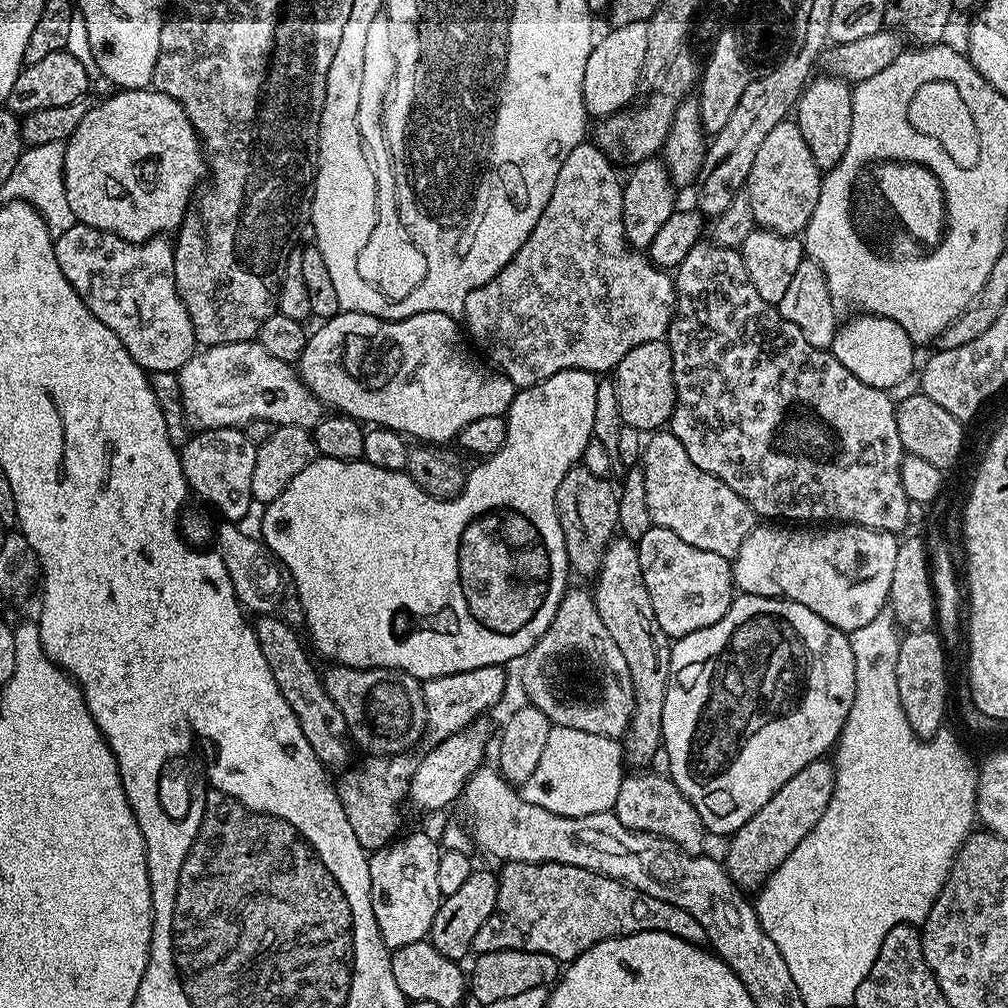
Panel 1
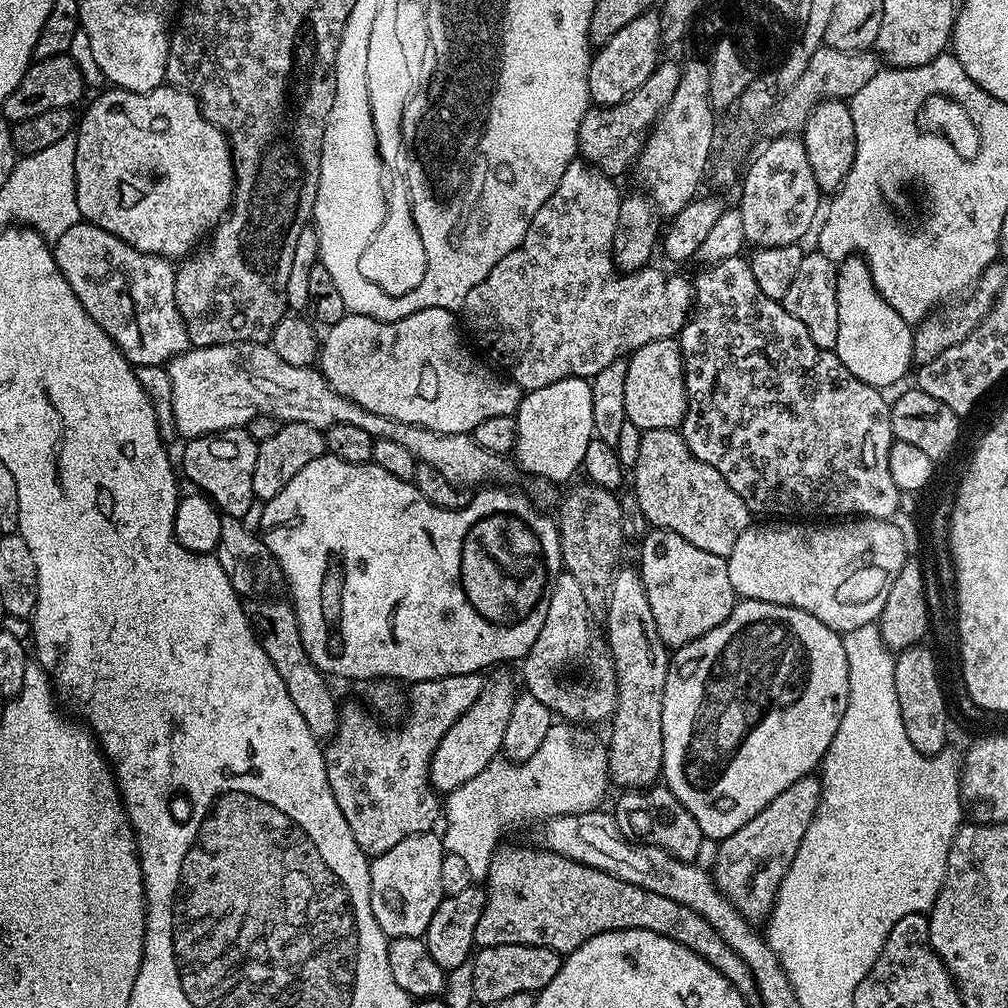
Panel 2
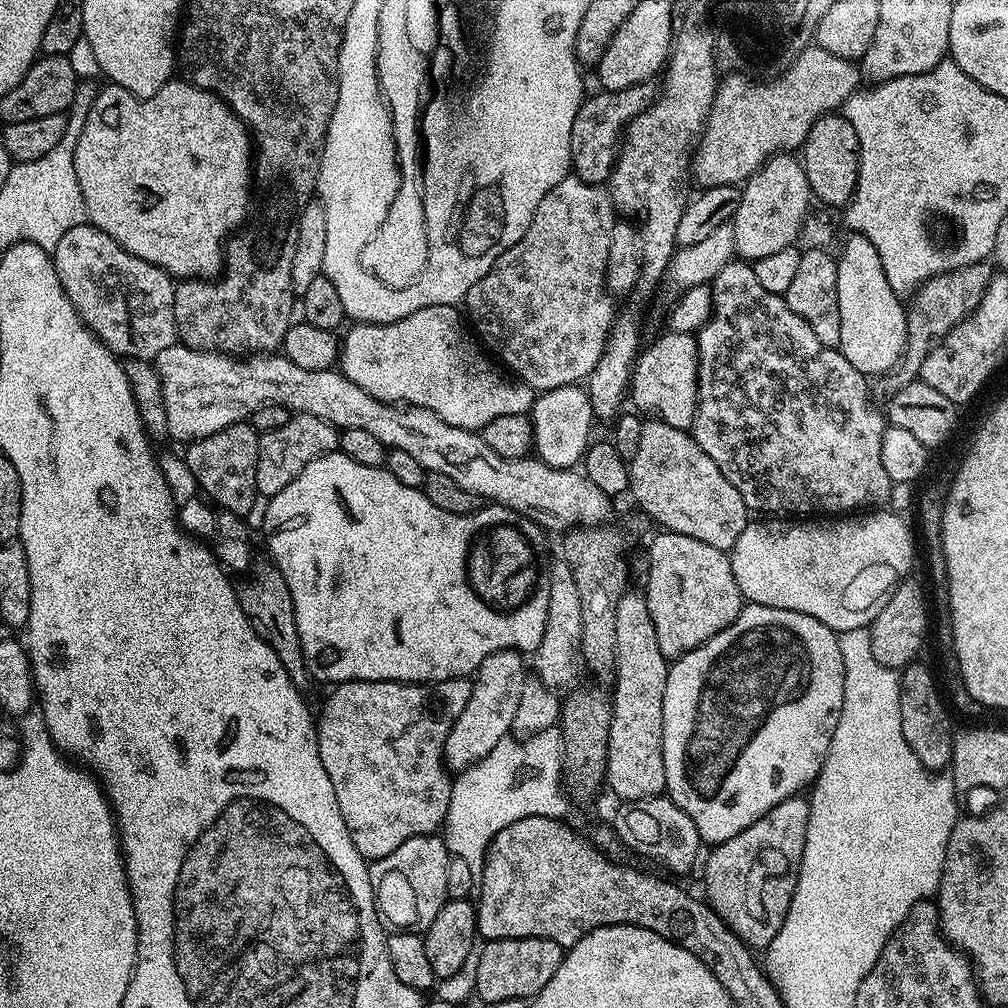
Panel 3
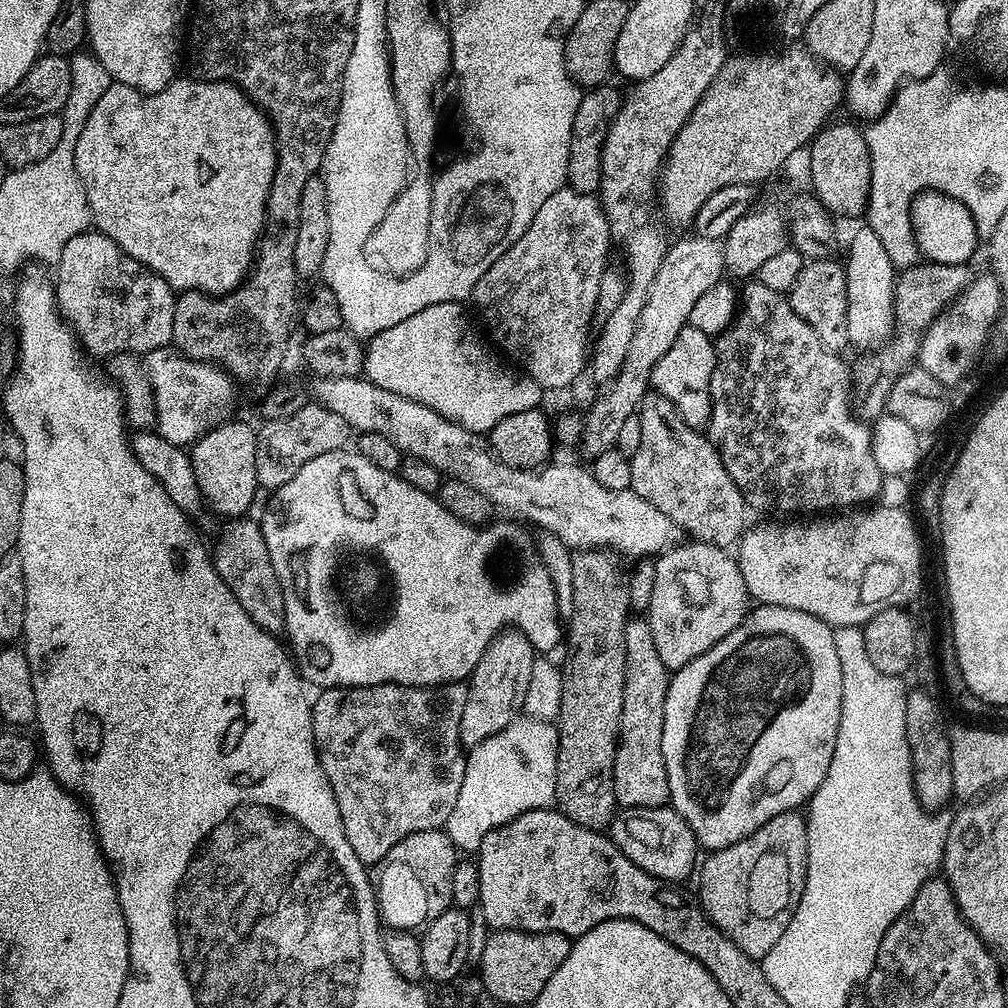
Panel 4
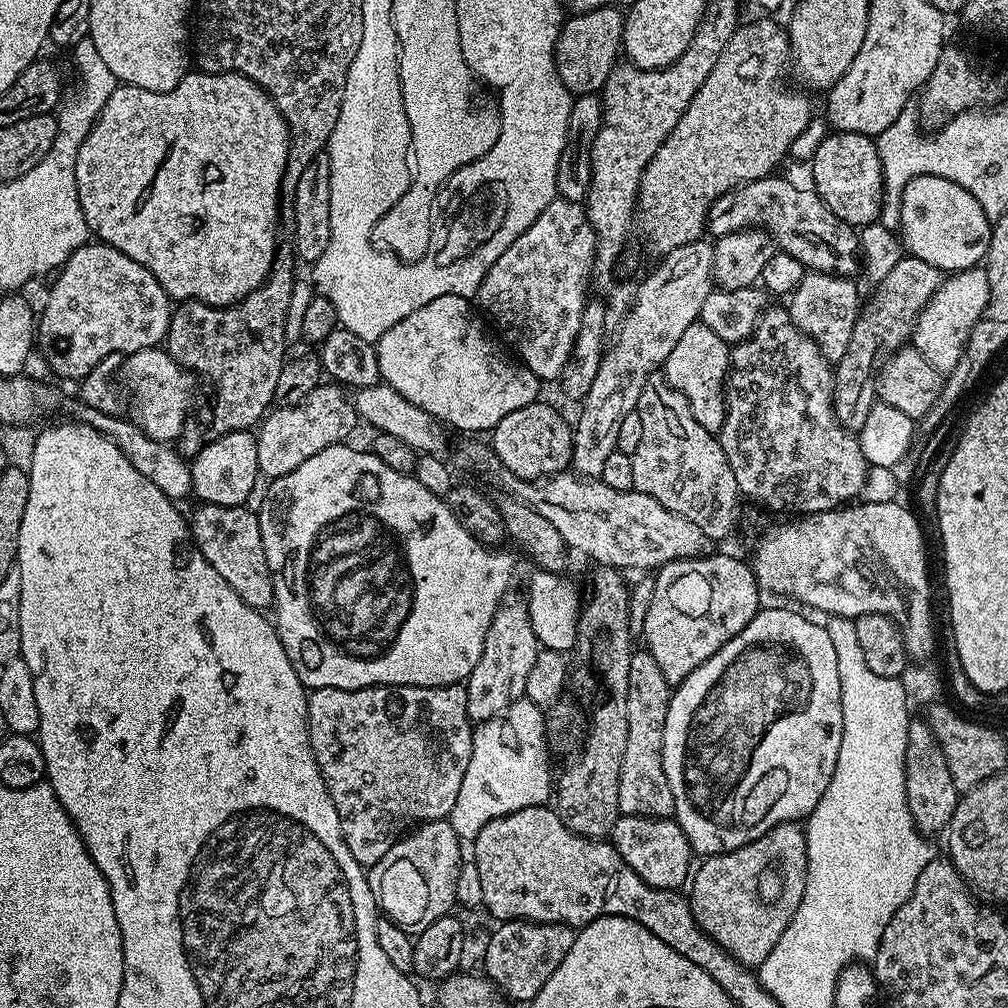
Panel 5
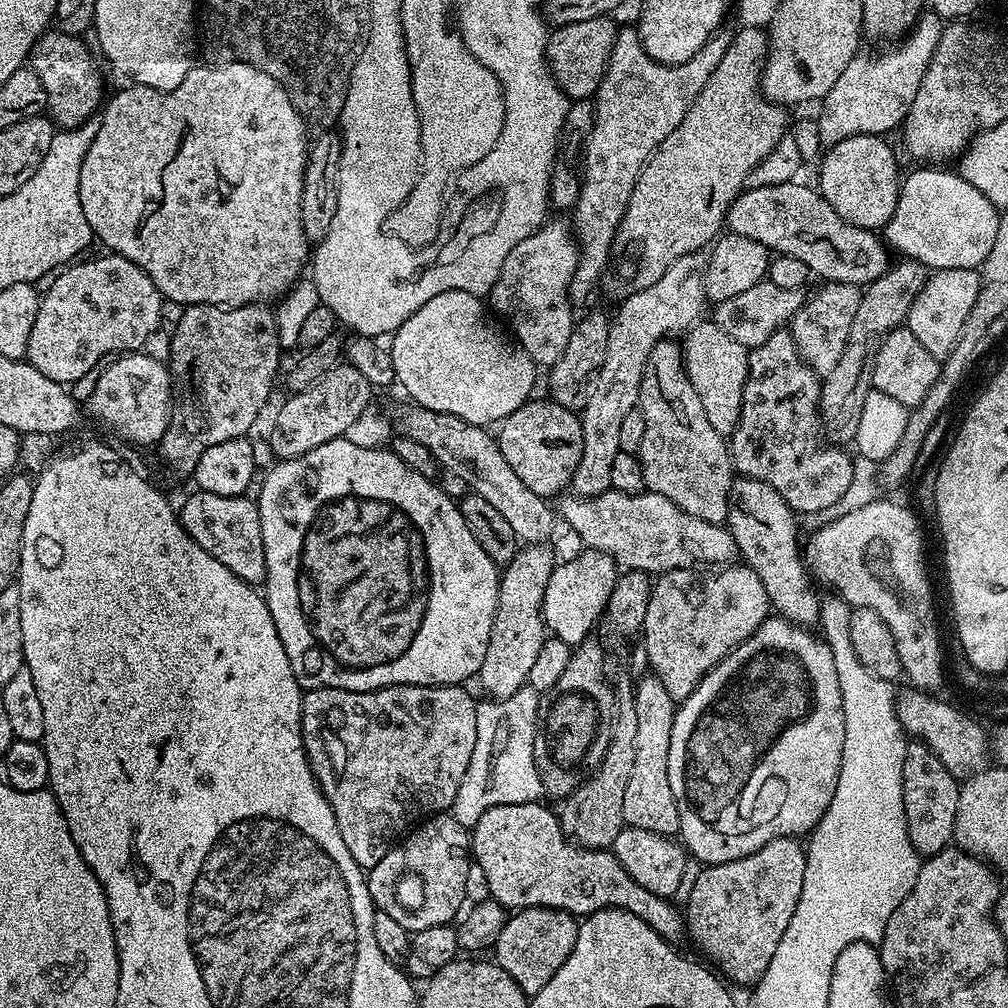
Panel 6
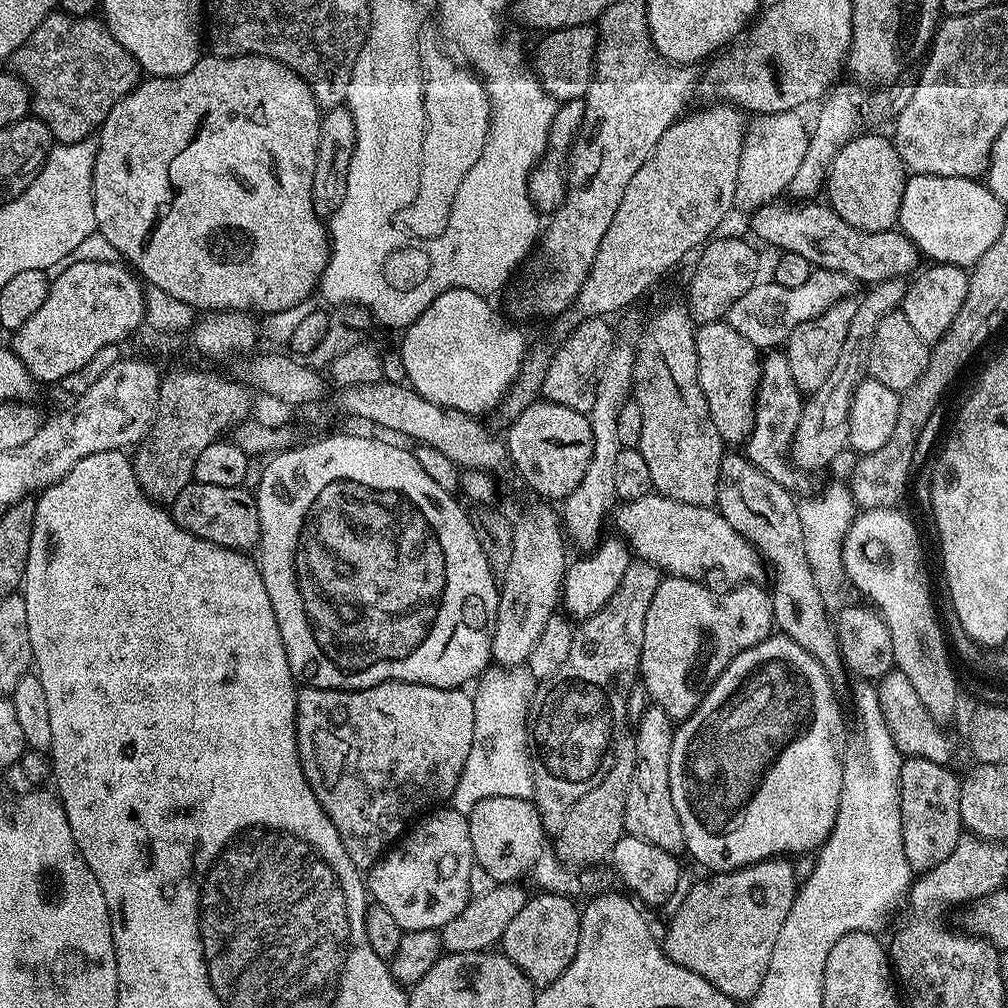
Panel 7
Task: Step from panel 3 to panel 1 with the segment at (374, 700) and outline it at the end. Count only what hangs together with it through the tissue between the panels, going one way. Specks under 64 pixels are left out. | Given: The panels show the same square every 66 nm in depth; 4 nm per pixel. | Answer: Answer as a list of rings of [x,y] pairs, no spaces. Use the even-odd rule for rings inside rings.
[[[501,665],[482,666],[478,670],[466,670],[462,674],[446,674],[442,678],[423,681],[426,726],[424,736],[429,745],[440,744],[446,738],[458,734],[481,719],[500,700],[508,676]],[[401,754],[399,756],[368,756],[355,768],[349,767],[343,773],[344,776],[336,784],[336,793],[342,802],[342,810],[346,810],[346,818],[350,818],[350,826],[354,830],[354,838],[366,850],[386,848],[388,844],[397,839],[400,828],[400,803],[405,803],[408,795],[408,783],[416,772],[417,761],[411,760],[411,755]]]

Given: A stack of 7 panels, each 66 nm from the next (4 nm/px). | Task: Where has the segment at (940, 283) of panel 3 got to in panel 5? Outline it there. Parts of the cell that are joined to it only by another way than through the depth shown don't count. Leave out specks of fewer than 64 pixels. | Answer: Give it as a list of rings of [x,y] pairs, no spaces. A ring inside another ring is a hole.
[[[904,254],[893,269],[872,288],[872,297],[863,301],[850,346],[846,346],[846,354],[842,354],[834,368],[832,402],[836,406],[836,419],[842,427],[858,430],[862,422],[866,422],[866,414],[870,414],[877,399],[874,377],[878,365],[882,358],[891,356],[909,343],[912,325],[926,302],[930,302],[938,290],[941,279],[940,270],[921,258]]]

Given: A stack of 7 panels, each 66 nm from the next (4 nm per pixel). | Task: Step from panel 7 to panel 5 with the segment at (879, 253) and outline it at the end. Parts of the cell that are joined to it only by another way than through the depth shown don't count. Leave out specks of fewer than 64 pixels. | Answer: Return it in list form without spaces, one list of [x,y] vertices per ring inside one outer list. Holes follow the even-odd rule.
[[[780,175],[763,176],[762,179],[751,180],[741,184],[734,191],[727,192],[714,202],[708,212],[709,233],[713,237],[736,233],[740,229],[761,227],[769,232],[777,247],[802,262],[807,271],[832,273],[837,276],[853,277],[862,268],[860,238],[857,231],[849,224],[844,224],[824,202],[815,189],[802,188]]]

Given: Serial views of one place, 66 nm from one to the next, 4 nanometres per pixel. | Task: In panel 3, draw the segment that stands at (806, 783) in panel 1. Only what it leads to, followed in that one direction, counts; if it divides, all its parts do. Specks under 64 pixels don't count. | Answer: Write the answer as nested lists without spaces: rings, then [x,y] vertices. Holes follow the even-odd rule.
[[[803,795],[786,798],[786,802],[778,802],[774,810],[770,810],[754,826],[746,826],[742,834],[734,834],[726,842],[715,845],[712,852],[703,861],[704,892],[706,903],[723,918],[726,926],[738,934],[753,950],[767,949],[775,941],[778,930],[782,930],[782,922],[790,910],[792,895],[796,889],[796,879],[800,873],[802,850],[806,846],[806,826],[810,822],[810,803]]]

